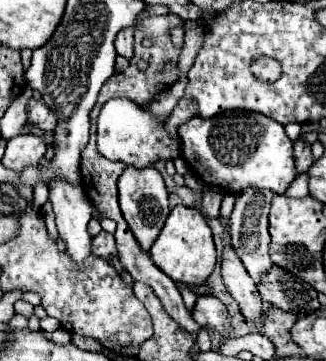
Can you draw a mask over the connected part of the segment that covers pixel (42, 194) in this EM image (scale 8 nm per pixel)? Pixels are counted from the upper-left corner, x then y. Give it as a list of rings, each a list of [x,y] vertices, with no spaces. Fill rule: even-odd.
[[[43,182],[37,183],[33,187],[33,195],[33,210],[38,212],[41,210],[41,207],[48,201],[49,189],[47,185]]]

